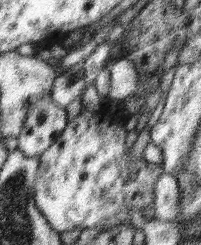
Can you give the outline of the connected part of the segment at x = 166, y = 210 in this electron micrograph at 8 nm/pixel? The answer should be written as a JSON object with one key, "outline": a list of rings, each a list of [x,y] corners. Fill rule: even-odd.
{"outline":[[[162,175],[154,188],[154,213],[155,218],[162,221],[171,221],[179,217],[181,207],[180,188],[175,180]]]}

